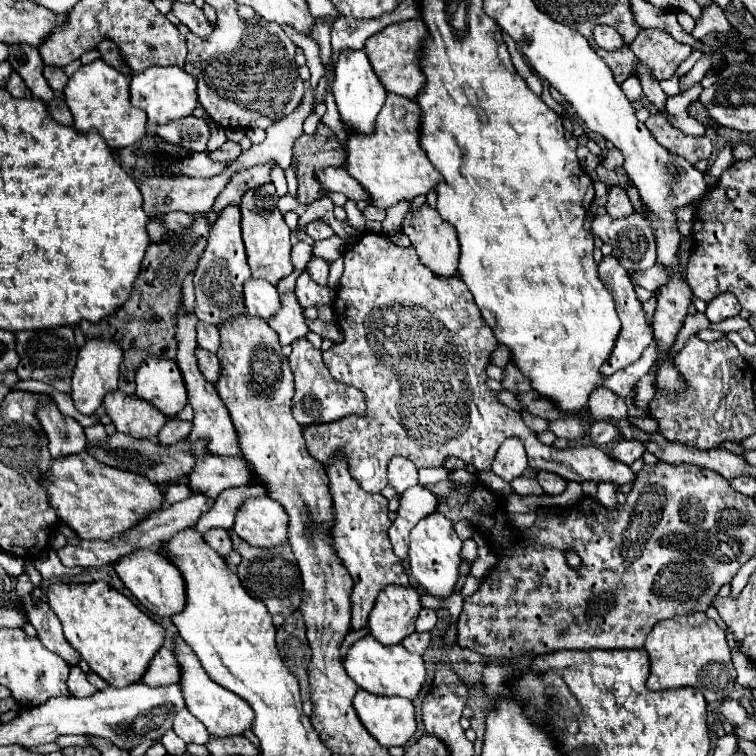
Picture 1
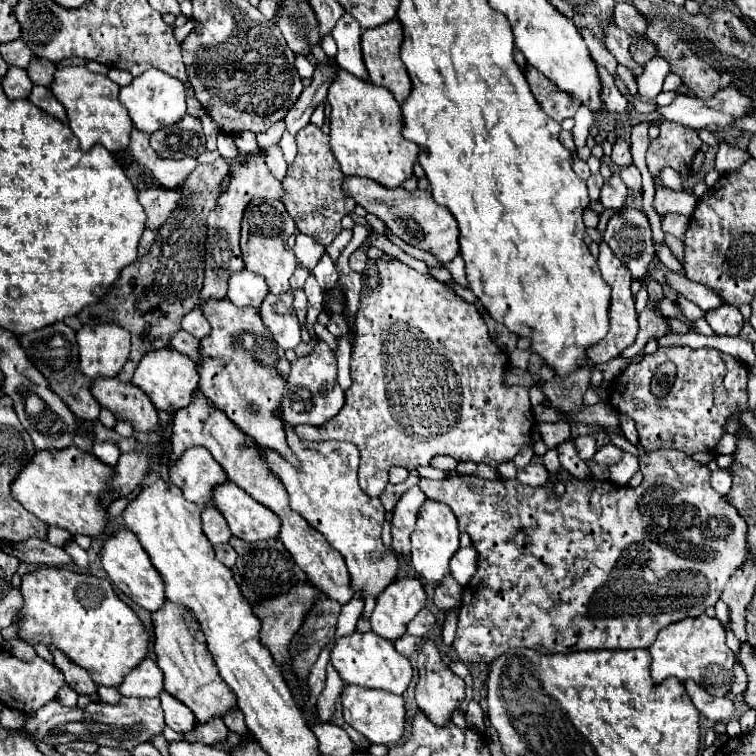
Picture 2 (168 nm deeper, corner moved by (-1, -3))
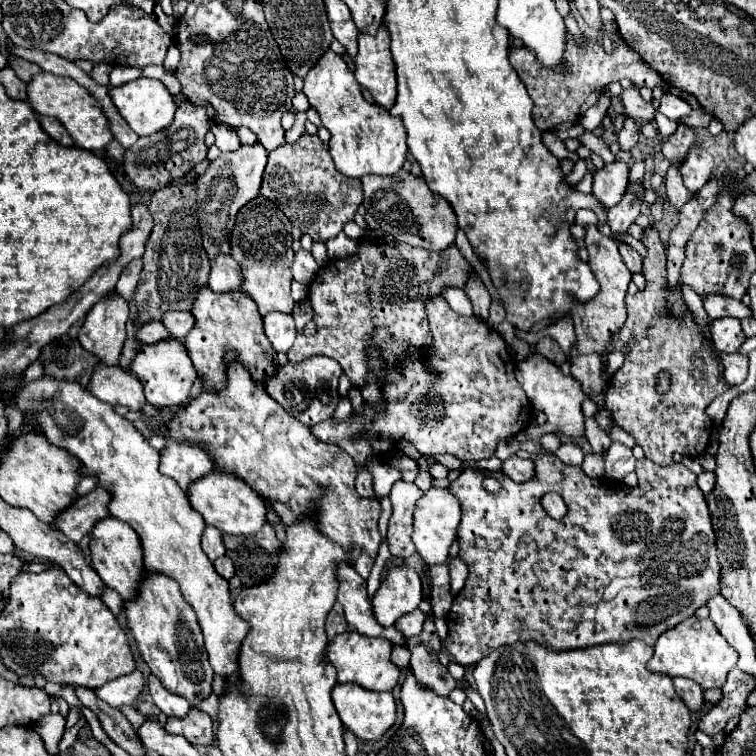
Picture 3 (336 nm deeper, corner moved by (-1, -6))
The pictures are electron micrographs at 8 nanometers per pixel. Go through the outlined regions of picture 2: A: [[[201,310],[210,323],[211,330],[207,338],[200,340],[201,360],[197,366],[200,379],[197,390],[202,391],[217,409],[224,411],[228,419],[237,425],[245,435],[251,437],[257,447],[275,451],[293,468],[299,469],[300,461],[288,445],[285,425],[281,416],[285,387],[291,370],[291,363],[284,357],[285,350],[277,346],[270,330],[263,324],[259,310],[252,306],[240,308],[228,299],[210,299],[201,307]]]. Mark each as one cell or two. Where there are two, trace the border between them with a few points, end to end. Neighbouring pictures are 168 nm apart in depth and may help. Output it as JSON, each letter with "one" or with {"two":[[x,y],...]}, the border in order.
{"A":"one"}

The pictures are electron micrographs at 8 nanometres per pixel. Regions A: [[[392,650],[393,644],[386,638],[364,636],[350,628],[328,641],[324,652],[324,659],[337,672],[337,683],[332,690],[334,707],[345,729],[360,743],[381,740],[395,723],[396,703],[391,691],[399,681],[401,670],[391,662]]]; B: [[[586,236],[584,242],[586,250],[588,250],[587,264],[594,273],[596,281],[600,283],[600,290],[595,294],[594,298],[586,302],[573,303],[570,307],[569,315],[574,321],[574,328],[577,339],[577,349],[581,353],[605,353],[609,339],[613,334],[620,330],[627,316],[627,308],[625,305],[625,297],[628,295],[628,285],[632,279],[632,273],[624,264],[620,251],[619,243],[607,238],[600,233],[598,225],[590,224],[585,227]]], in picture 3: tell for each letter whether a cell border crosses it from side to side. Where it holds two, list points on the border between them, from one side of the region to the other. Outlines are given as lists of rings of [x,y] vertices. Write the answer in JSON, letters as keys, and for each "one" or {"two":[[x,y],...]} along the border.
{"A":{"two":[[337,683],[352,681],[366,689],[390,692]]},"B":"one"}

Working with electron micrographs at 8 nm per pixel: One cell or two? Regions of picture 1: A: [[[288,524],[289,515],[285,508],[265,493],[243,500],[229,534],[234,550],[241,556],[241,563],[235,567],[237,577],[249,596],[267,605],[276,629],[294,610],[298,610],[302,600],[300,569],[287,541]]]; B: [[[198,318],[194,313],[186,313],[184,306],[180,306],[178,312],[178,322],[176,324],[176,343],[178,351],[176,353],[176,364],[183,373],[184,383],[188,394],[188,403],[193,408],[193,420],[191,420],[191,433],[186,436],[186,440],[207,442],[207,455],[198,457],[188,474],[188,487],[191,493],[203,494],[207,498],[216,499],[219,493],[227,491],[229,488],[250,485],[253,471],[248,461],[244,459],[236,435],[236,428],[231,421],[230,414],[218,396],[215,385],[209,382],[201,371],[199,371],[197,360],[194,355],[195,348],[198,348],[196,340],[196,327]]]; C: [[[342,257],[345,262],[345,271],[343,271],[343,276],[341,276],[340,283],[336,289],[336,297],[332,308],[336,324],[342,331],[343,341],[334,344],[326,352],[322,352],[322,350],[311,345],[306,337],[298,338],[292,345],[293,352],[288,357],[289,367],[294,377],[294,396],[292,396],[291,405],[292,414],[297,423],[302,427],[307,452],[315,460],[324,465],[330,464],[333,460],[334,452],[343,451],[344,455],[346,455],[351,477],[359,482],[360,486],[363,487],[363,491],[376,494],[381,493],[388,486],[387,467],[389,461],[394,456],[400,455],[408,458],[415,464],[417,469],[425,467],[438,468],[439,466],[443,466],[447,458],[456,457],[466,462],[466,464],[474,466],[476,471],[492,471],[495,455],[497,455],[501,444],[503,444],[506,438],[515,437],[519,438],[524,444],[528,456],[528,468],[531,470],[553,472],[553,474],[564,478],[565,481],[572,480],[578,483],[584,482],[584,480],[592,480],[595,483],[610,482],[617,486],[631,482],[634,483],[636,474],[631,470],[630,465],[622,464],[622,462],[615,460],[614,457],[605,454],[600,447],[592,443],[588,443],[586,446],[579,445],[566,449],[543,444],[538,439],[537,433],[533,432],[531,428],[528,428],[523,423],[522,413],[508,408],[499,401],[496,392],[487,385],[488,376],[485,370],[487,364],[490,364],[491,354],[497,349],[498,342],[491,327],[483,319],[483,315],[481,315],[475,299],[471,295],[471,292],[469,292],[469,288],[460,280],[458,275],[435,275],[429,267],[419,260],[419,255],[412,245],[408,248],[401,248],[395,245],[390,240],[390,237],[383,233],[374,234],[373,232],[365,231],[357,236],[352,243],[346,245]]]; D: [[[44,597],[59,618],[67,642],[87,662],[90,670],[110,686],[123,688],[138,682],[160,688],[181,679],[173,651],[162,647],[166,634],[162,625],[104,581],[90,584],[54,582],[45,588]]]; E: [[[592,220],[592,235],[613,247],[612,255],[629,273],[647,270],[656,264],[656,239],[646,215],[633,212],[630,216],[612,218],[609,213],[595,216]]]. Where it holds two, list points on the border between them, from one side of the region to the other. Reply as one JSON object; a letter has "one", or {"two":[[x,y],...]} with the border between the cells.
{"A":{"two":[[232,532],[251,545],[265,548],[286,540]]},"B":{"two":[[208,453],[226,455],[243,457]]},"C":{"two":[[322,352],[328,371],[339,381],[353,385],[361,392],[365,413],[302,427]]},"D":{"two":[[161,646],[148,661],[146,669],[138,681]]},"E":"one"}

